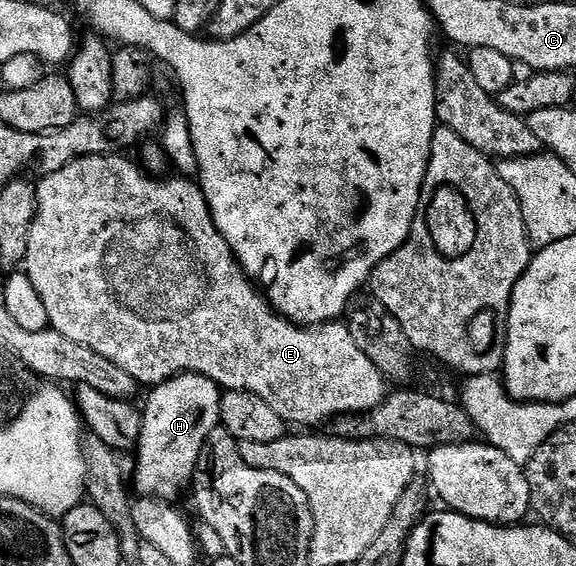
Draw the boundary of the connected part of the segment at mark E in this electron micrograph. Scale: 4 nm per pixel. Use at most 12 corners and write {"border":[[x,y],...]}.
{"border":[[186,176],[37,183],[49,329],[318,426],[385,402],[341,321],[250,283]]}

